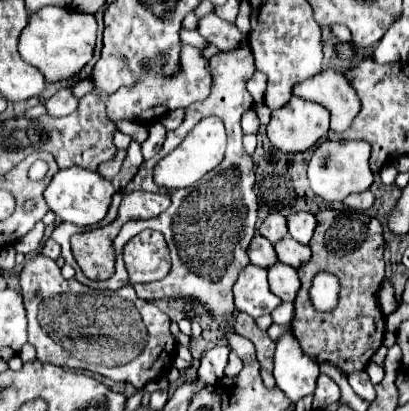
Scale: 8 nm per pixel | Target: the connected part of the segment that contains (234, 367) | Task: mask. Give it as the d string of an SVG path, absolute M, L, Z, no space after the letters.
M230 353L228 365L226 365L226 369L224 369L224 375L226 375L228 379L232 379L232 377L236 377L236 375L240 373L240 369L242 369L242 361L240 361L234 353Z

